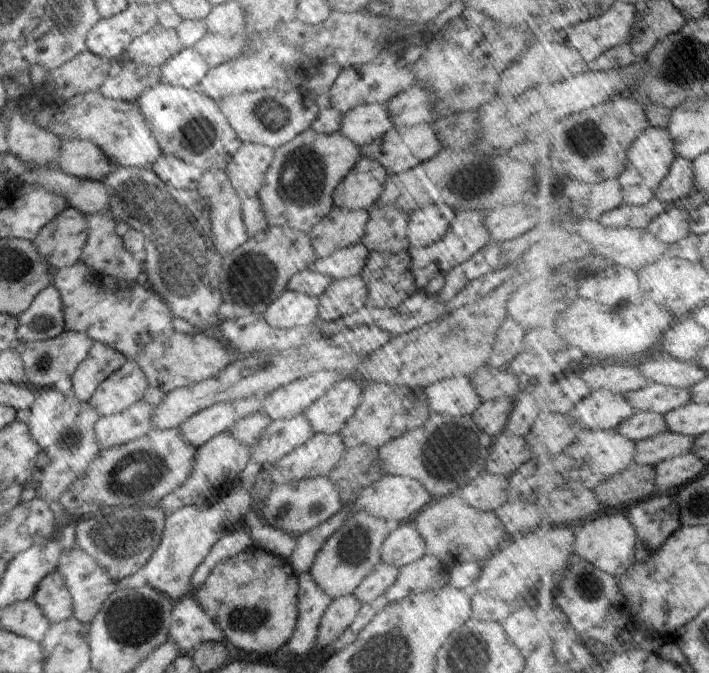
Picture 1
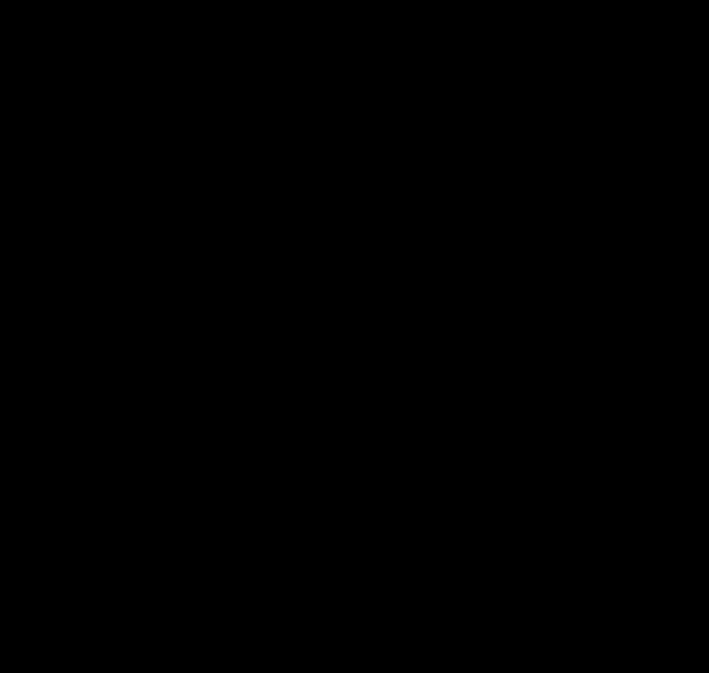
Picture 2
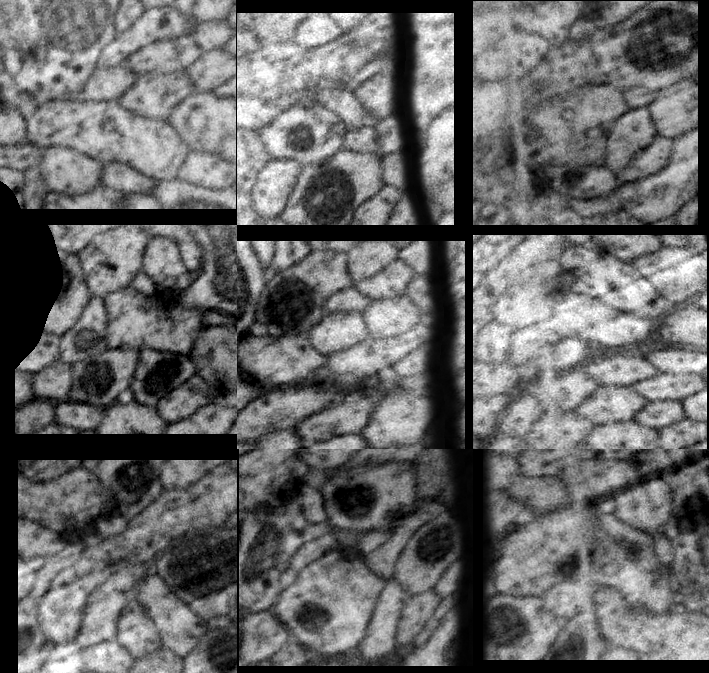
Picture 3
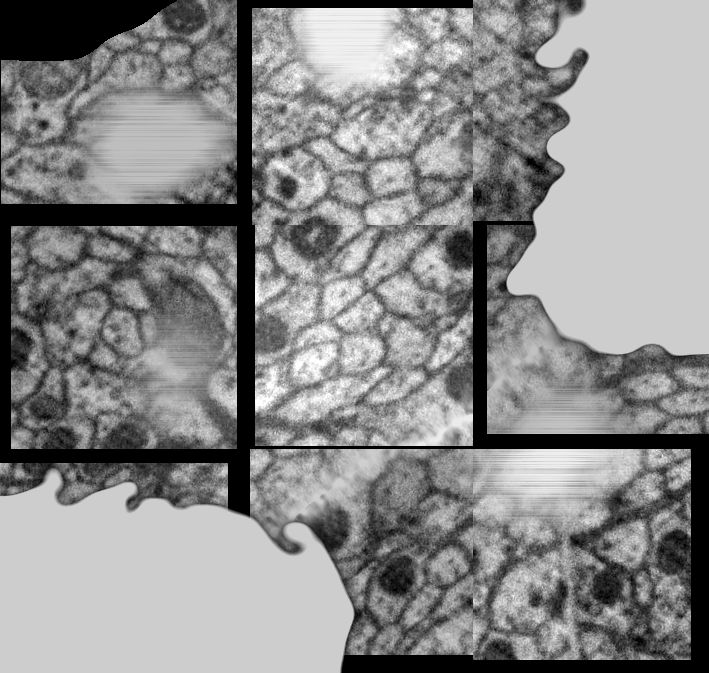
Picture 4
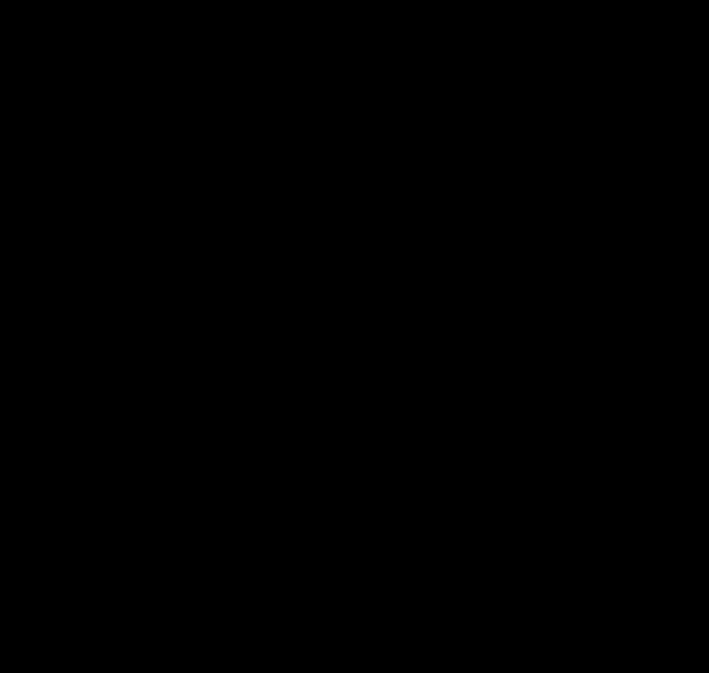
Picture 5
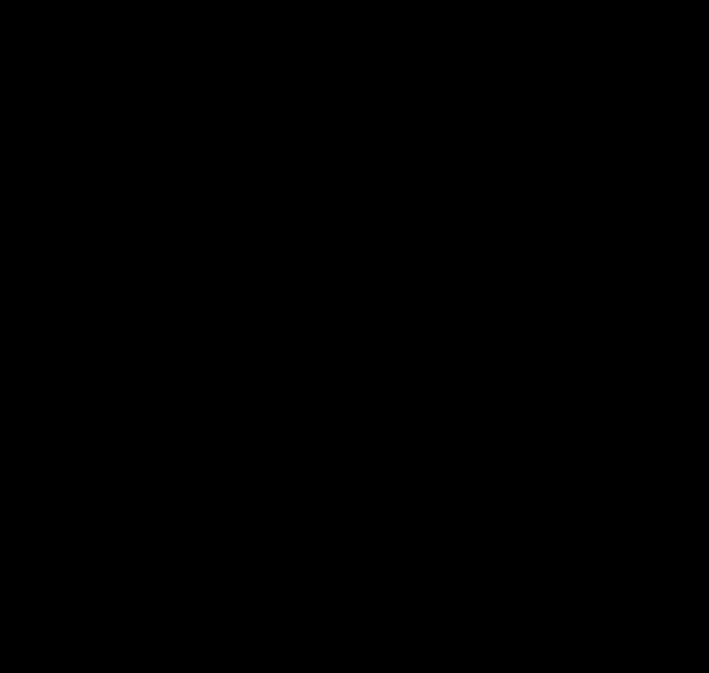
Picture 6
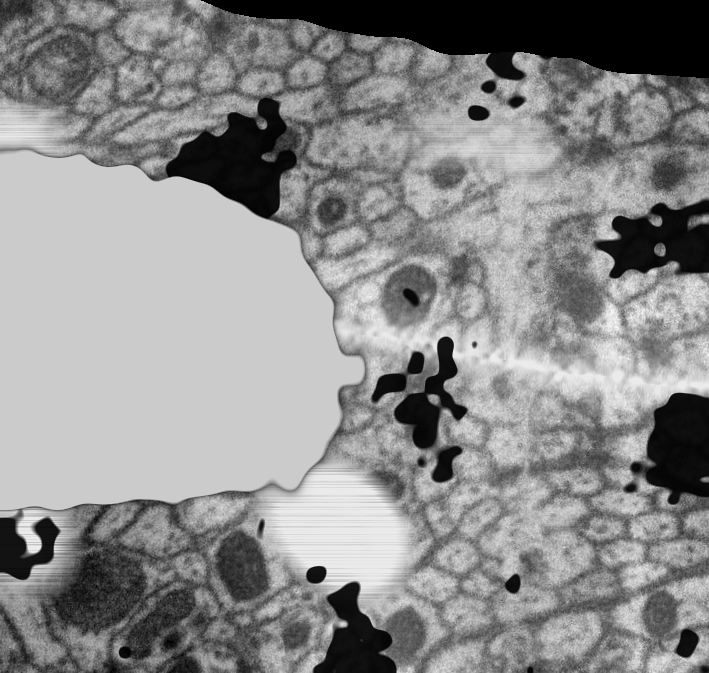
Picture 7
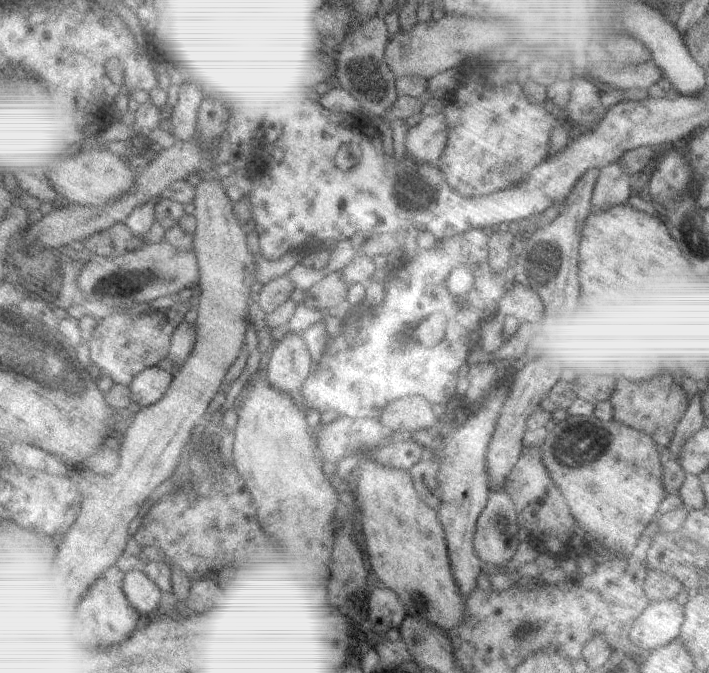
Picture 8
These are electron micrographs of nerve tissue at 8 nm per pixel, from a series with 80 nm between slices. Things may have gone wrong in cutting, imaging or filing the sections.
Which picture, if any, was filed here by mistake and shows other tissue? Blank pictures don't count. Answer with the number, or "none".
8

